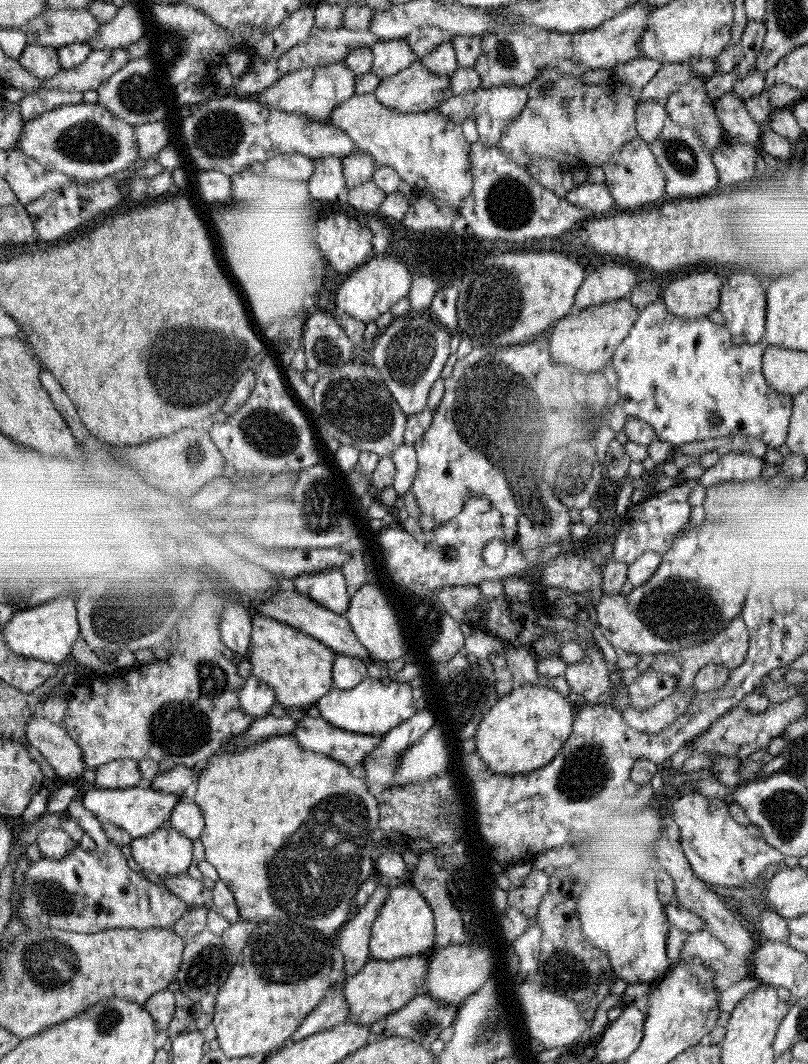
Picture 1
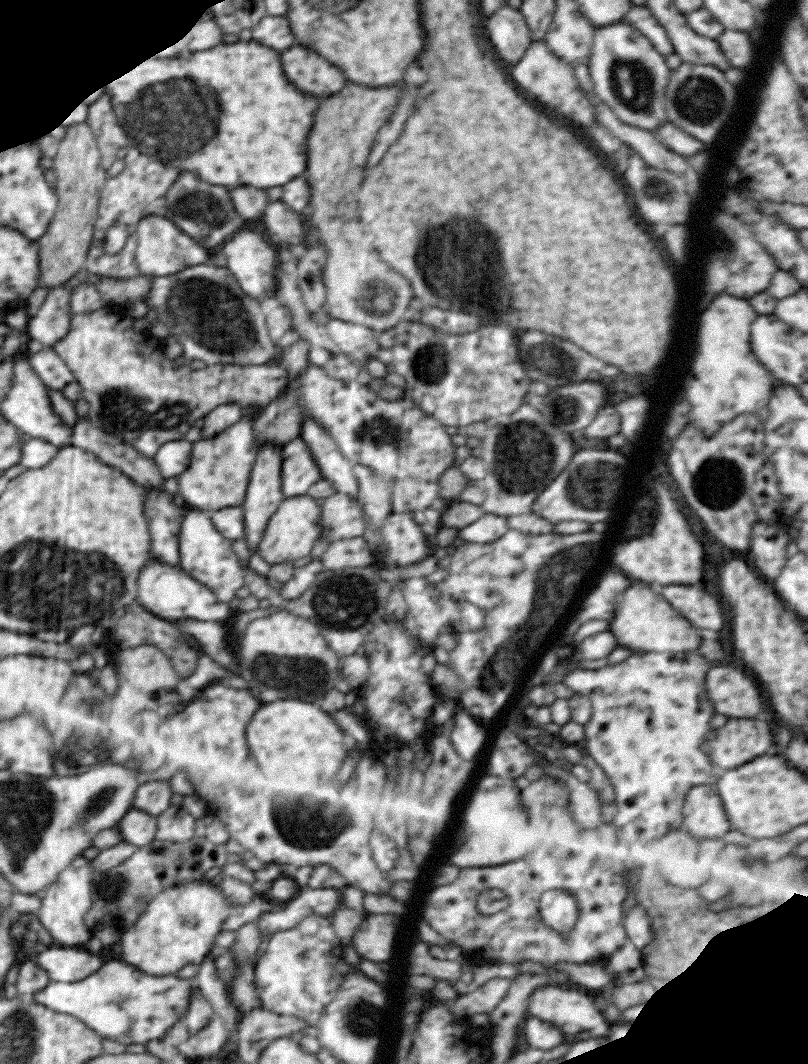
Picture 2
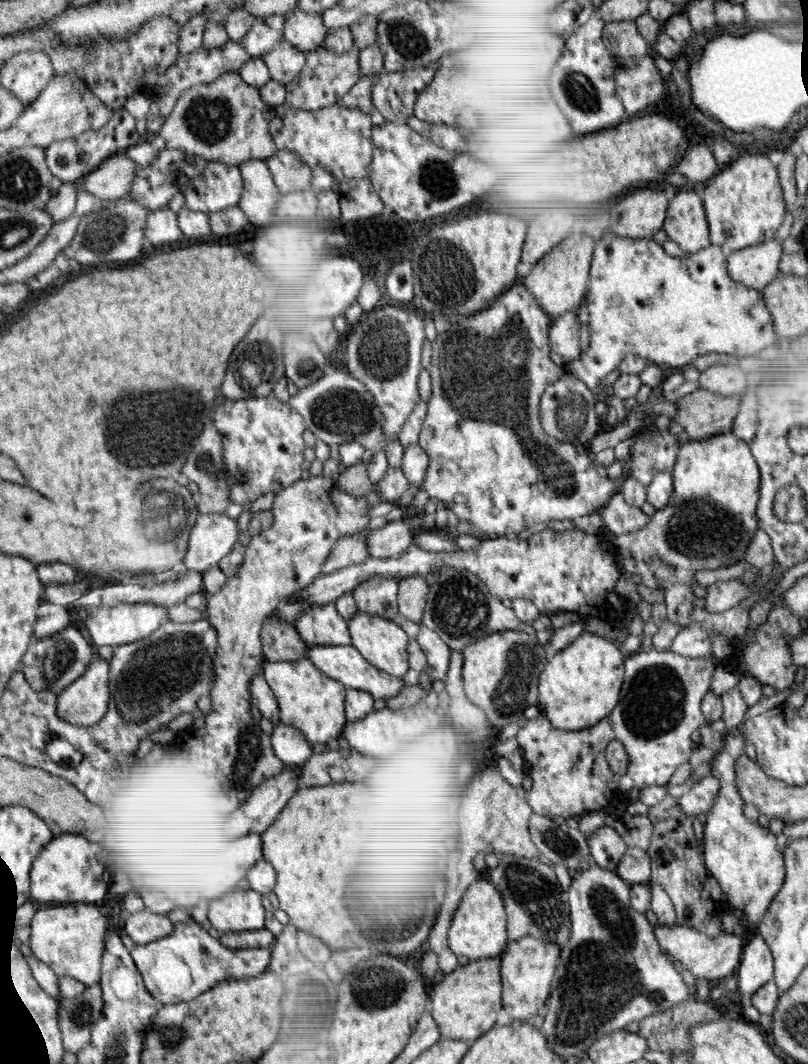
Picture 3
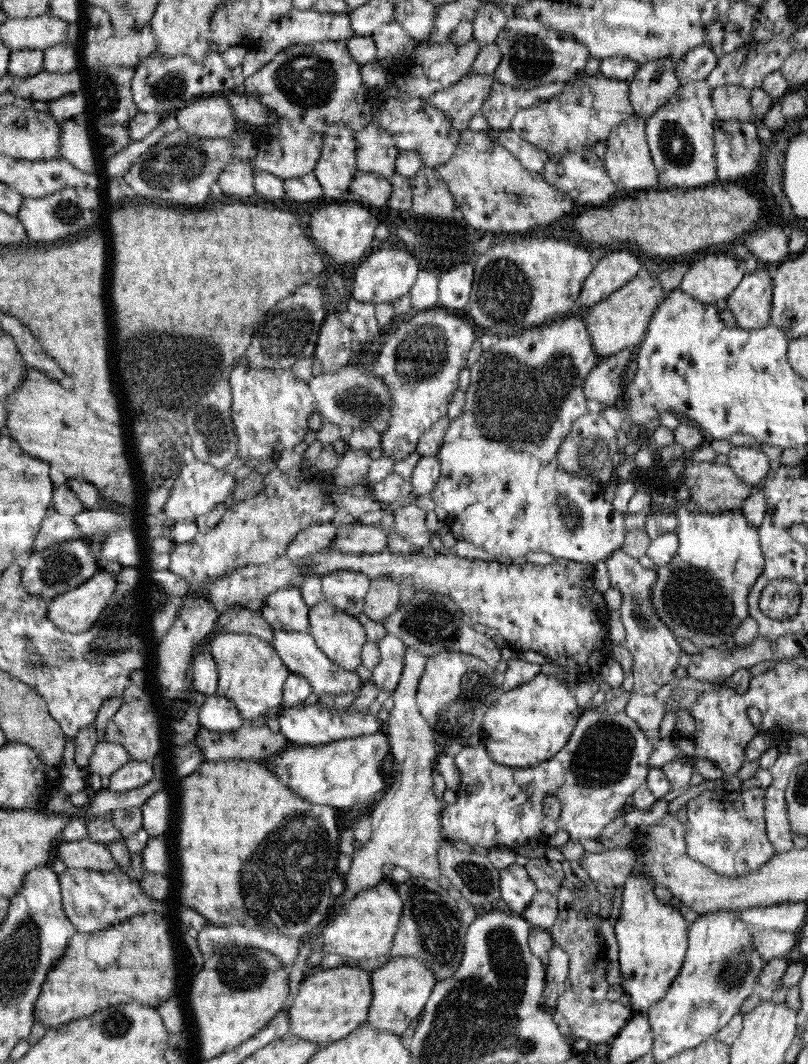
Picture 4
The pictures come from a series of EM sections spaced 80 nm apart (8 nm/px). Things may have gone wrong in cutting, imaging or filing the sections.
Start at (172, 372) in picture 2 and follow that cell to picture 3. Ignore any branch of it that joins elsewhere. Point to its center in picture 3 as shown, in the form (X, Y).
(210, 770)

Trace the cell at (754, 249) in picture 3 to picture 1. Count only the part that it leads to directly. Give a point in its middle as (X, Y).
(789, 372)

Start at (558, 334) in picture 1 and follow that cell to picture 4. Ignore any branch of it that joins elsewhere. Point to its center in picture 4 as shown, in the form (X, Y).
(620, 322)

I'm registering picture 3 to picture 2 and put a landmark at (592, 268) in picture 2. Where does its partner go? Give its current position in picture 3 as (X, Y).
(169, 314)

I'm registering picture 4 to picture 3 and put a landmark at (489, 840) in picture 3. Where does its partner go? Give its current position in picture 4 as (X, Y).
(398, 852)

